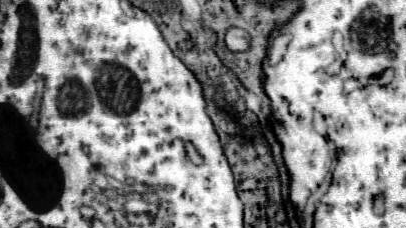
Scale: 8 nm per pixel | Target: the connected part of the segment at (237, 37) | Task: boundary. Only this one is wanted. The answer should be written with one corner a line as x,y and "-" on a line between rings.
229,29
229,33
225,35
225,45
229,51
247,49
247,33
243,29

